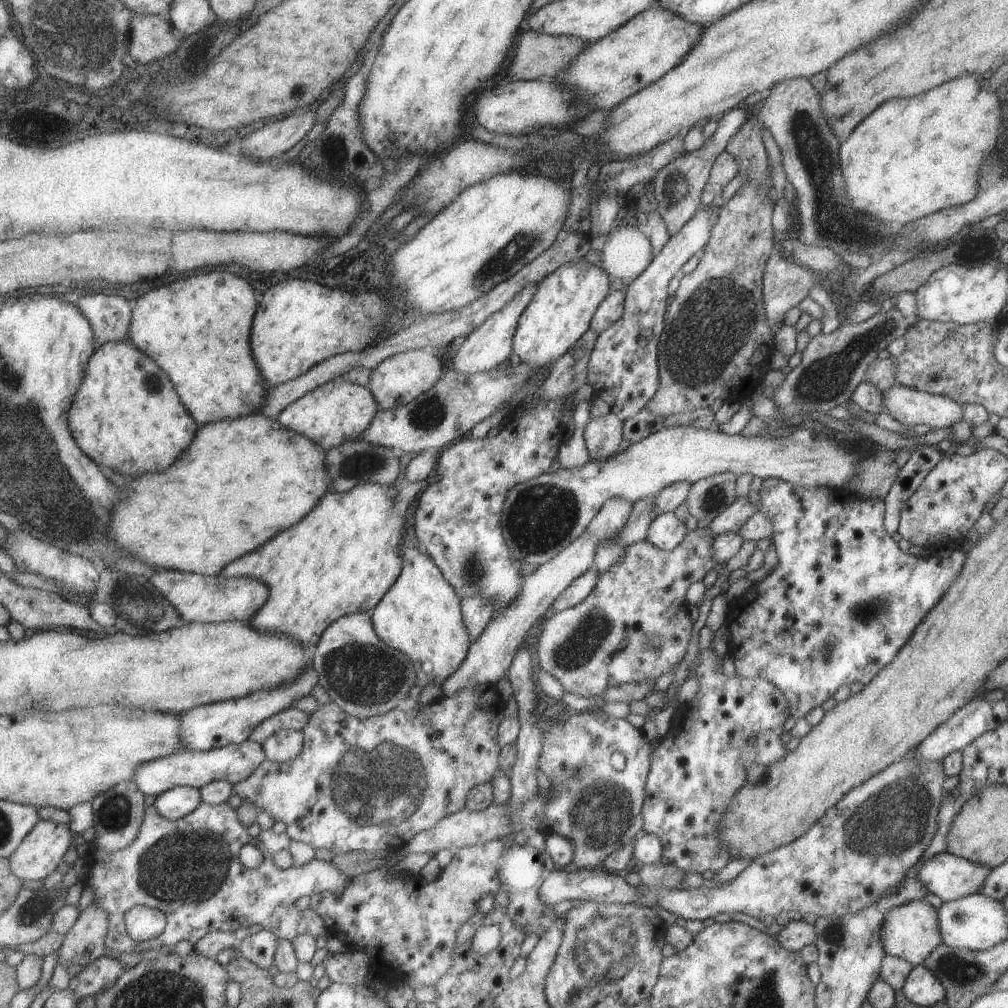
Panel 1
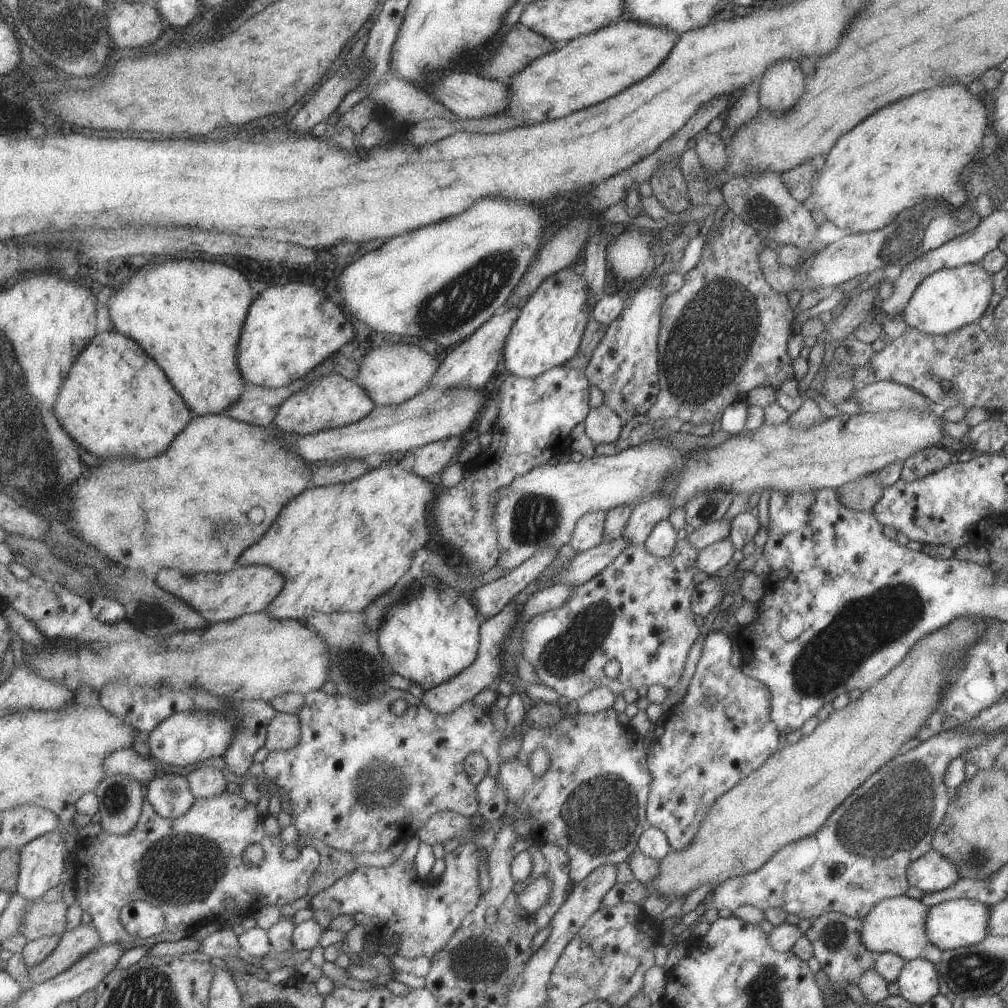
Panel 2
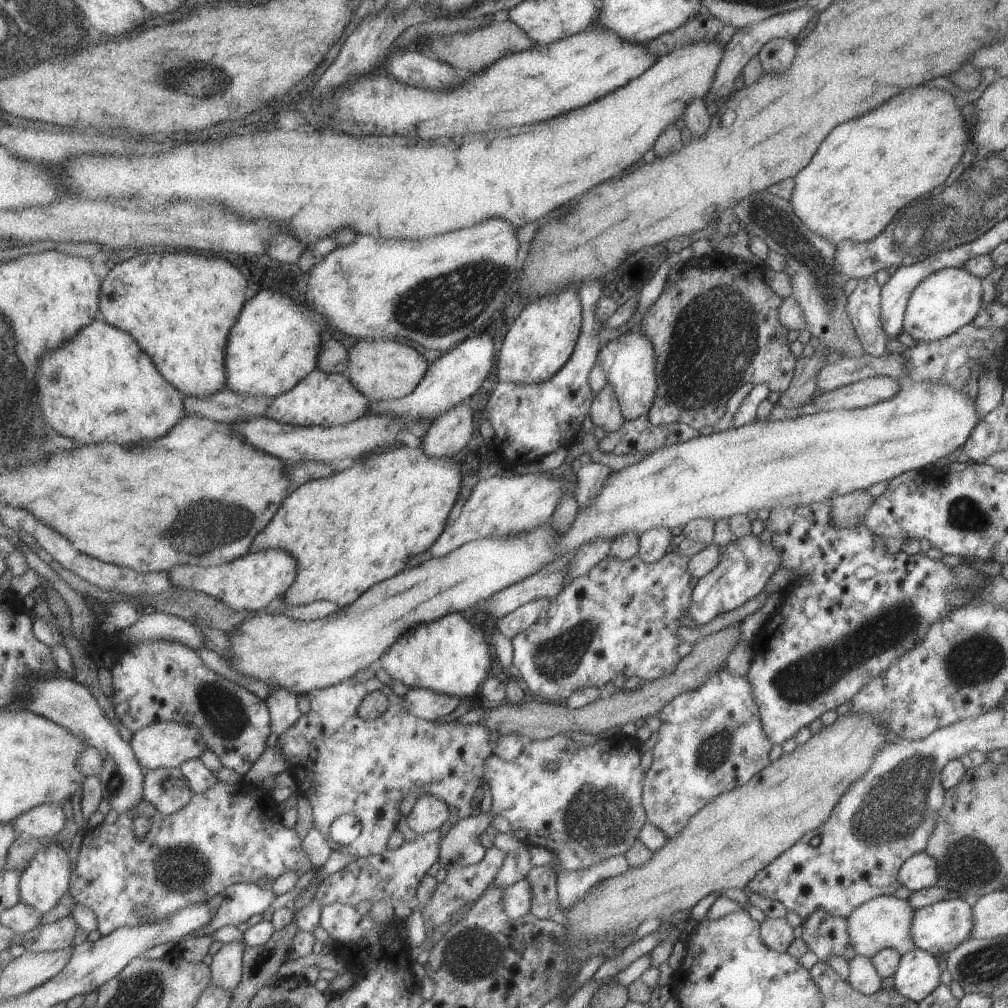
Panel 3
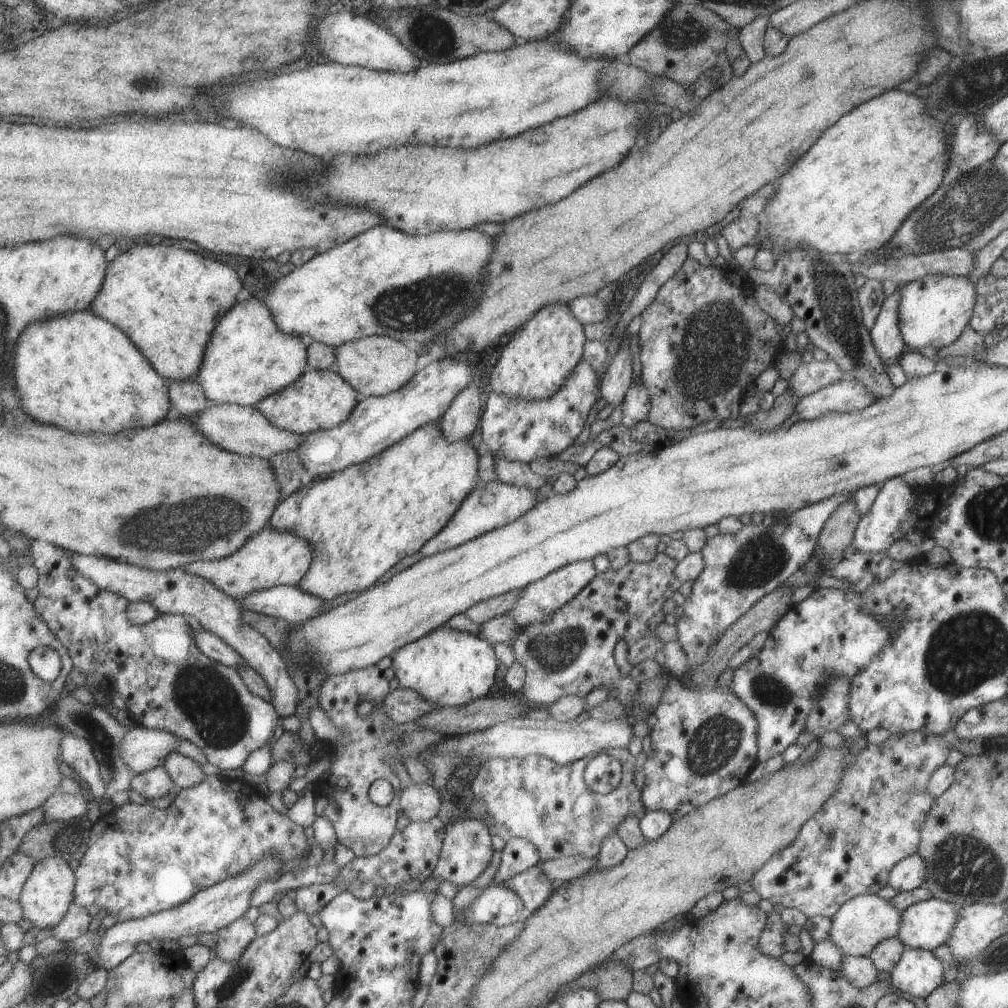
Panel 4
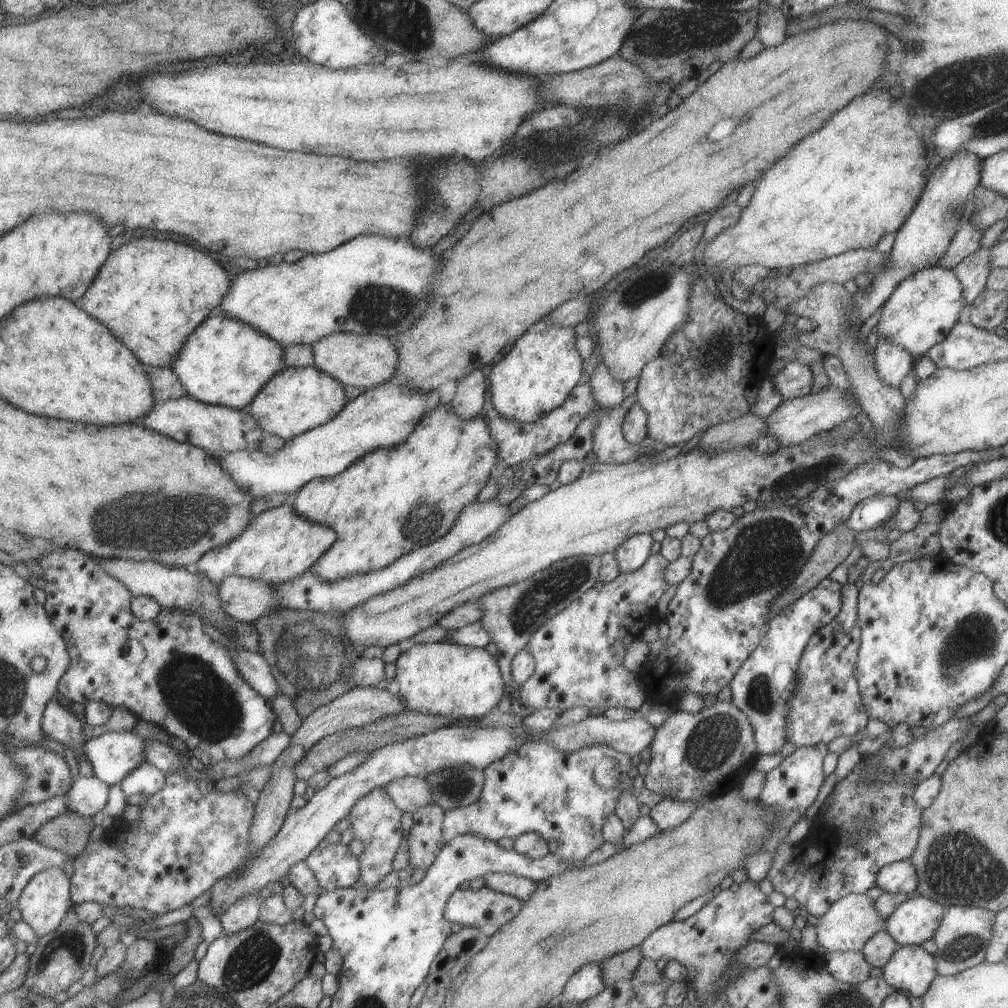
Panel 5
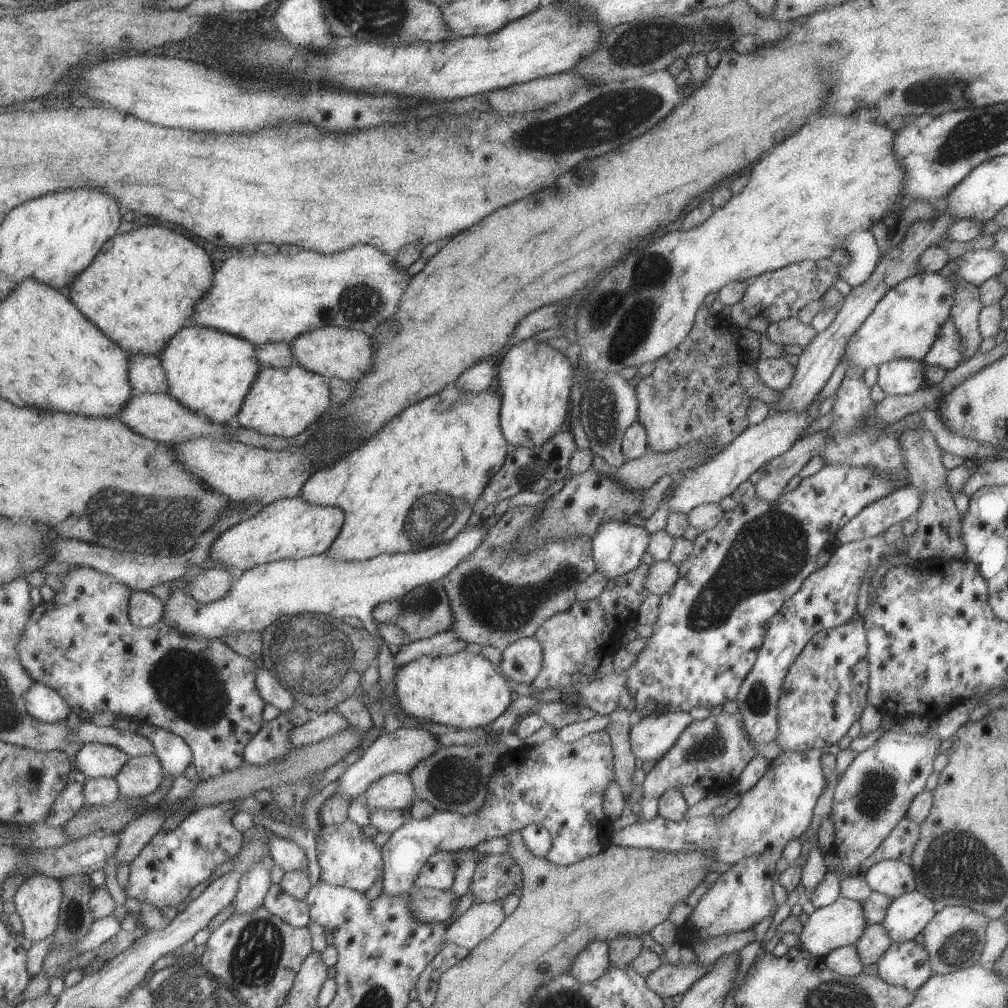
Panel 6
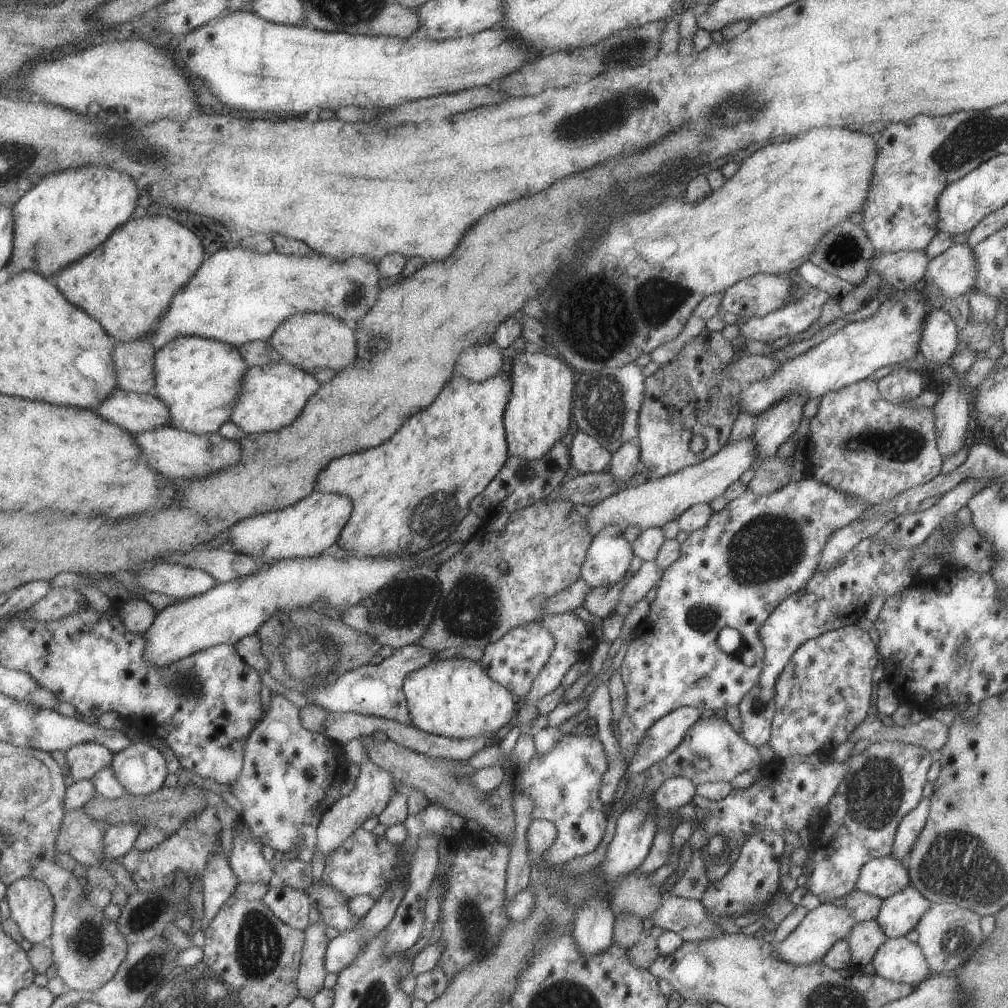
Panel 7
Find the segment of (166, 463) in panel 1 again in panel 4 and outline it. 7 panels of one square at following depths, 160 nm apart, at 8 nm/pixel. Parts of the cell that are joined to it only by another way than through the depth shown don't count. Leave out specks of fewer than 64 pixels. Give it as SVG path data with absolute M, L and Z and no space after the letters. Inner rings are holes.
M70 312L42 323L33 323L21 335L16 350L17 384L27 412L39 422L65 428L69 432L123 432L131 428L158 425L174 416L169 380L152 365L141 349L116 324L91 312Z

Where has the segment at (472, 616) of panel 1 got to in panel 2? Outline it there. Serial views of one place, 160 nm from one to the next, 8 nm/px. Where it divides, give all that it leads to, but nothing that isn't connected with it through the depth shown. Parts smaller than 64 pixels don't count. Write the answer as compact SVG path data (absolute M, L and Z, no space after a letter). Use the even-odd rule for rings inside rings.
M543 549L516 566L509 574L483 584L467 594L473 608L483 618L498 613L520 590L536 579L557 551Z

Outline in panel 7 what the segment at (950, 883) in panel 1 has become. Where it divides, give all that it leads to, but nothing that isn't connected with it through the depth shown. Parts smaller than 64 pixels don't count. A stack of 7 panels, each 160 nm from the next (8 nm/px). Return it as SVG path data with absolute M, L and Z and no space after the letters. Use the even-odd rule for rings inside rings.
M889 854L868 860L863 864L854 888L884 899L903 890L909 884L905 865Z

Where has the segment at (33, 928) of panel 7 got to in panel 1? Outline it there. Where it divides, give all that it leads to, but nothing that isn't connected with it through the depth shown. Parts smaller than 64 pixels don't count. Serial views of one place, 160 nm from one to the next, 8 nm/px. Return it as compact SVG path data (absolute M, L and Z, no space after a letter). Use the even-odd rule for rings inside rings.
M41 819L10 856L13 872L23 880L43 880L57 871L75 833L69 825Z

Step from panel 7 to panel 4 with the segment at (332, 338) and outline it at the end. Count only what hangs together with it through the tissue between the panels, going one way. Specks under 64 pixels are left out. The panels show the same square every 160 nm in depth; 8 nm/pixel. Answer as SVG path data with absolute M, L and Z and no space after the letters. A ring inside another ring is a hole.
M368 336L349 341L336 347L336 372L345 377L366 398L371 395L385 396L403 388L417 372L419 354L407 348L403 342L387 336Z

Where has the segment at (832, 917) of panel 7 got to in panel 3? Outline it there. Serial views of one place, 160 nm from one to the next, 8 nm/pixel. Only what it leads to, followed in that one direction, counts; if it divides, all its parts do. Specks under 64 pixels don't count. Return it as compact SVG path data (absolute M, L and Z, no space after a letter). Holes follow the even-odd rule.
M879 895L854 908L847 917L847 932L857 955L871 958L881 949L893 949L900 955L916 948L911 936L914 908L907 899Z

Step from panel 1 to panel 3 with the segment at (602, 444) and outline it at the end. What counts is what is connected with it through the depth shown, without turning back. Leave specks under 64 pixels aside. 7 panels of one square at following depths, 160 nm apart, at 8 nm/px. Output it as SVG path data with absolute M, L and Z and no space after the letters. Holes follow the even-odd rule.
M606 384L593 397L588 415L593 428L602 428L605 434L616 431L623 424L624 418L610 385Z

